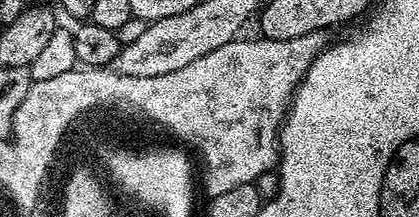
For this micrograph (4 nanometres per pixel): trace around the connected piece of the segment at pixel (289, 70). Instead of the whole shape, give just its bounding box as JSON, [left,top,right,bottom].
[32,31,325,197]

